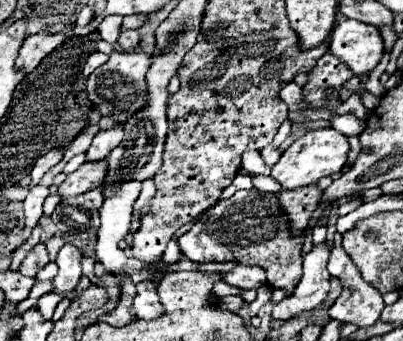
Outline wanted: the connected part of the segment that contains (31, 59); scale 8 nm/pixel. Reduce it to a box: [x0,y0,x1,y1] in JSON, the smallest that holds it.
[16,24,74,72]

